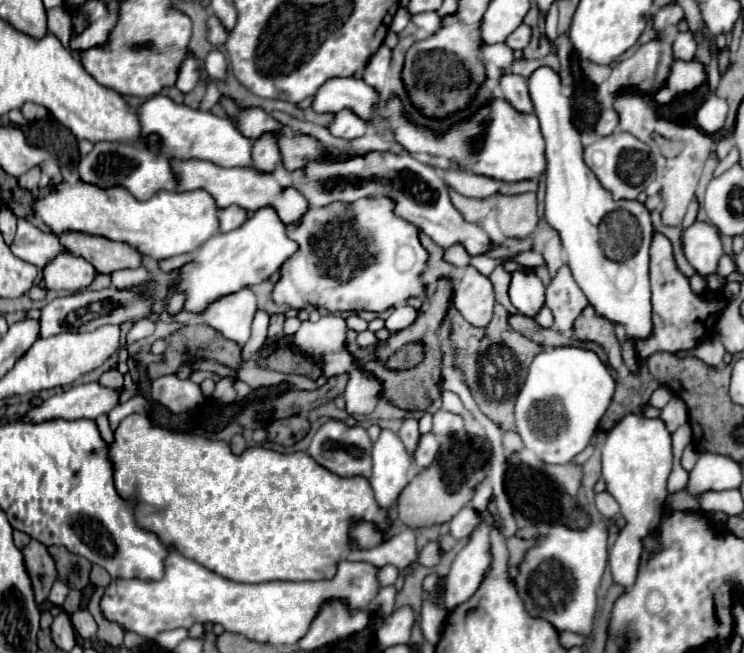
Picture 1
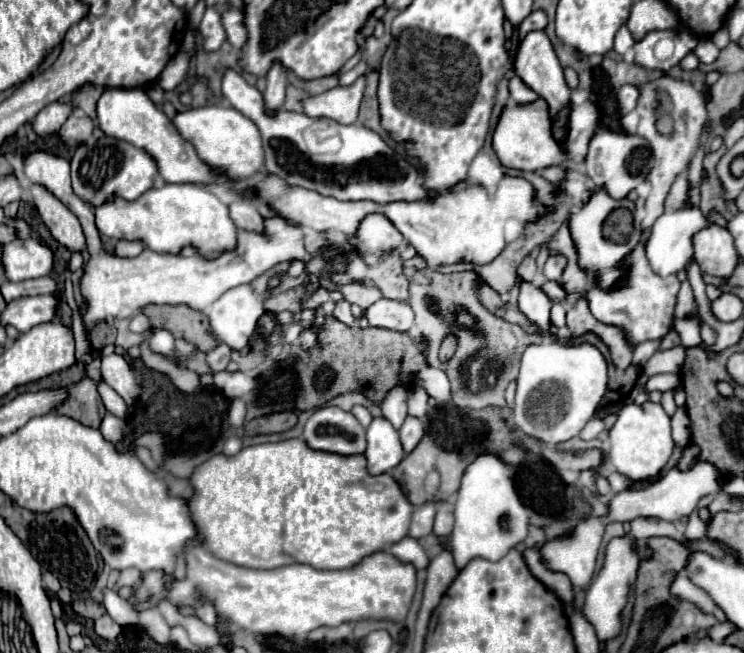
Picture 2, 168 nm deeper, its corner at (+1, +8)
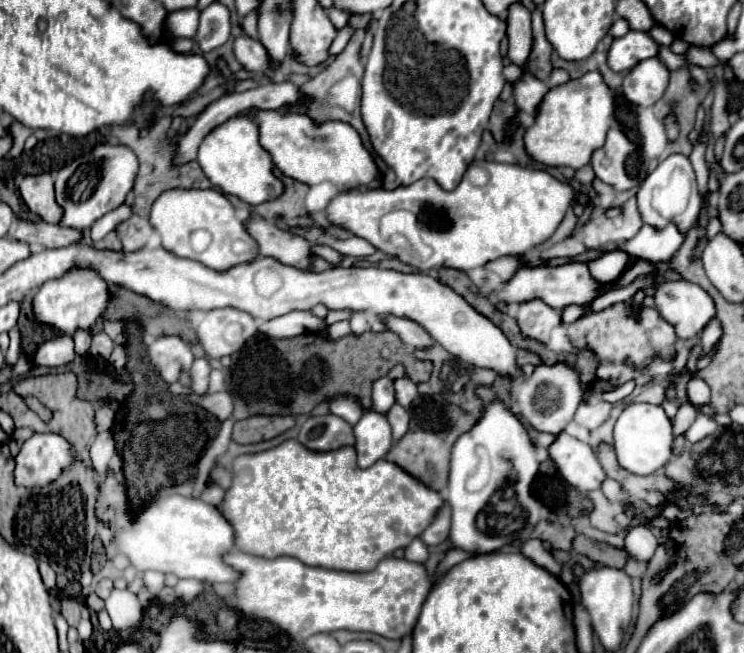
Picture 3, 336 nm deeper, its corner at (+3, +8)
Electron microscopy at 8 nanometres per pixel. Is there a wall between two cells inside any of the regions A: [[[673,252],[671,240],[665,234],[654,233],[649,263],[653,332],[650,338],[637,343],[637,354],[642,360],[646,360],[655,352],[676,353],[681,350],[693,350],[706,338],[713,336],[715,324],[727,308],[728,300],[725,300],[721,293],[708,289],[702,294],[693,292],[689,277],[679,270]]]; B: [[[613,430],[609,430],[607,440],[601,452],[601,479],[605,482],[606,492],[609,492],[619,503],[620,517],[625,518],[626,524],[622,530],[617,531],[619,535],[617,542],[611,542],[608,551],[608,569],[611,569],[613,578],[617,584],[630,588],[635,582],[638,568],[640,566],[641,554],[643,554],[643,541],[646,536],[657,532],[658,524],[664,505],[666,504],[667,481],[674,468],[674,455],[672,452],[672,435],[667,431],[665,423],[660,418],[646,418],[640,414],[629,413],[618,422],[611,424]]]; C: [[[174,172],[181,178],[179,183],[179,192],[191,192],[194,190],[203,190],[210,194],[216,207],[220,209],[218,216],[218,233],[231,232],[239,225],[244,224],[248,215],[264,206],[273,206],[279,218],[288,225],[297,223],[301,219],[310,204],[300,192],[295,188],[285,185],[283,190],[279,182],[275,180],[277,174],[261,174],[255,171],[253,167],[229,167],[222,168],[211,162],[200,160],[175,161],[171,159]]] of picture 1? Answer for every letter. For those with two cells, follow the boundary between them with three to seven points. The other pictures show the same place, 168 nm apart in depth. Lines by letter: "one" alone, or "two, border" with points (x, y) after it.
A: one
B: one
C: two, border (220, 209), (234, 204), (242, 207), (248, 214)

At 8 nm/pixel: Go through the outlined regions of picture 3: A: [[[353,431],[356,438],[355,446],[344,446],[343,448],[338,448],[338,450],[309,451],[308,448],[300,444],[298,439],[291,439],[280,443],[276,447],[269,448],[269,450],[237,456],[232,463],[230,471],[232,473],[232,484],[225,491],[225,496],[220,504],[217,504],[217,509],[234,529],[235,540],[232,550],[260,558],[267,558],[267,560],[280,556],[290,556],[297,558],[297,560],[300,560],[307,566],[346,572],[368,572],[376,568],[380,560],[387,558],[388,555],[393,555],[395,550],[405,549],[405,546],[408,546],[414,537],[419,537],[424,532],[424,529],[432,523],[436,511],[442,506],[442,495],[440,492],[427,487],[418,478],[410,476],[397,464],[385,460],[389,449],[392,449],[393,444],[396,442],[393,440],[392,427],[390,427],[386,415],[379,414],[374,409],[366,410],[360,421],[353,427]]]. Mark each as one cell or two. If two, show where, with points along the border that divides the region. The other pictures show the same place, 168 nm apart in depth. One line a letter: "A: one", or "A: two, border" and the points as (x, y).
A: two, border (355, 446), (356, 463), (360, 468), (368, 467), (378, 459), (384, 459)

